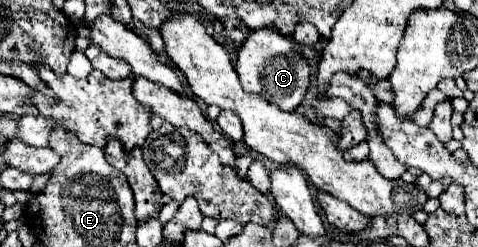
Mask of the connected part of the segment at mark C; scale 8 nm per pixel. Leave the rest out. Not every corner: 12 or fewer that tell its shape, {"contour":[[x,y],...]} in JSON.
{"contour":[[270,27],[240,45],[246,93],[294,111],[310,85],[300,45]]}

